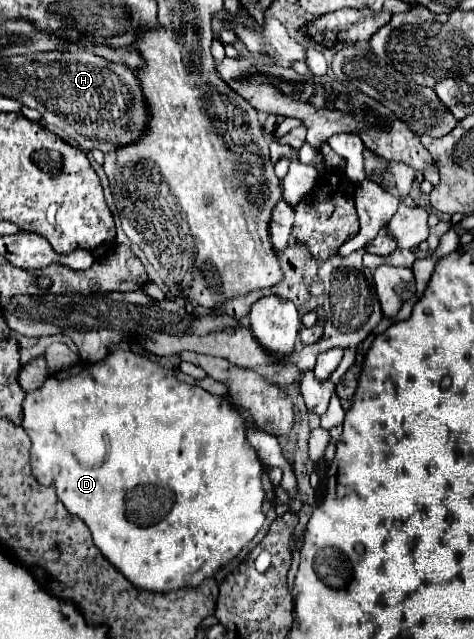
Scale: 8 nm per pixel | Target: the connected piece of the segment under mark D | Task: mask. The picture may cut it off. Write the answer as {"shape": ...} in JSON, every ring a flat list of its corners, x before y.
{"shape":[[117,350,105,360,91,366,71,366,65,372,51,374,45,384,25,396,23,402,23,430,27,430,33,448,31,448,31,468,39,484,53,486,57,498,67,506,67,510,79,516,91,530,95,546,107,554,107,560,135,586,149,592,171,592,179,588,195,588,205,578,211,578,229,564,243,546,247,546,265,522,267,510,275,502,275,488,269,476,263,472,261,462,247,439,247,430,239,412,229,404,227,396,213,396,199,386,179,382,169,370,157,366,155,362,137,356,129,350]]}

